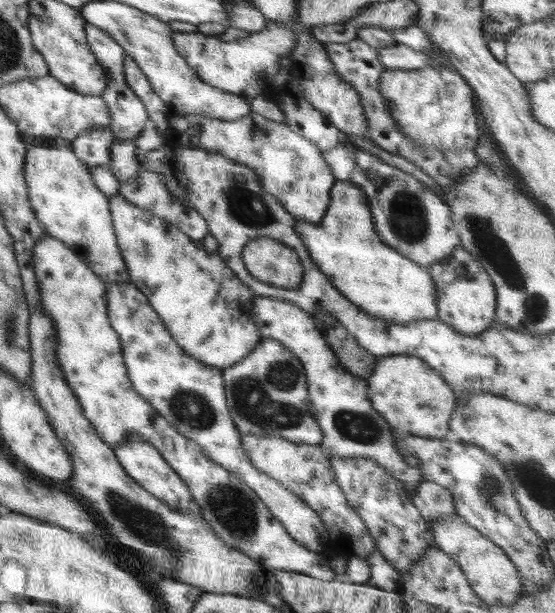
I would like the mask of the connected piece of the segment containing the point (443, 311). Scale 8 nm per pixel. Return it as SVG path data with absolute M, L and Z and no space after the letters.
M459 245L451 256L427 267L437 288L437 315L439 320L451 325L457 332L479 335L495 323L497 293L493 280L473 256Z

